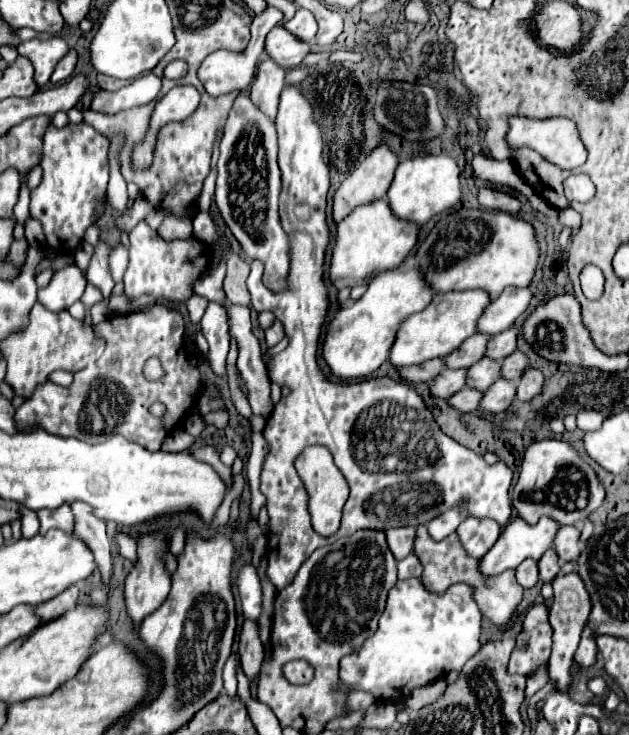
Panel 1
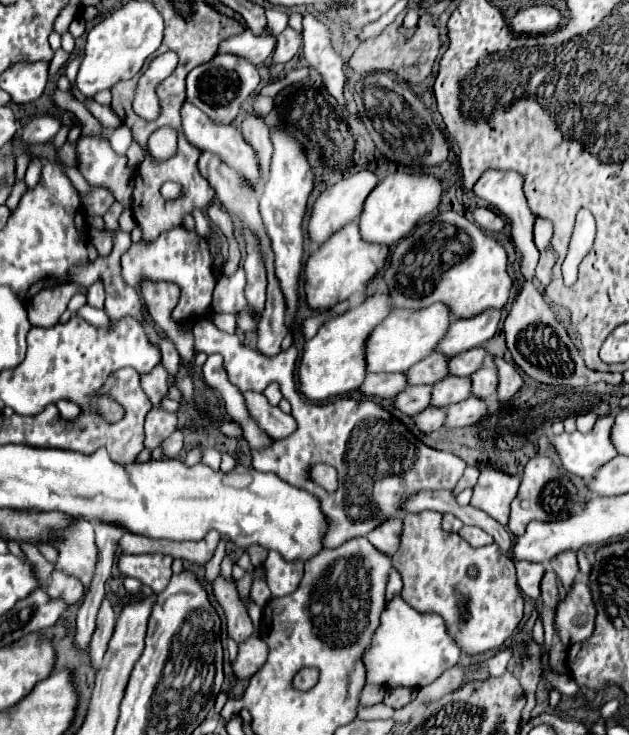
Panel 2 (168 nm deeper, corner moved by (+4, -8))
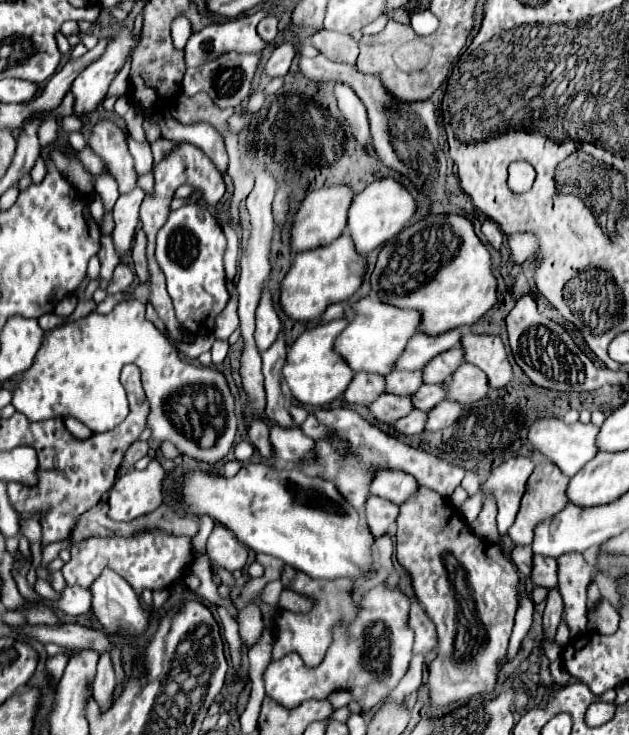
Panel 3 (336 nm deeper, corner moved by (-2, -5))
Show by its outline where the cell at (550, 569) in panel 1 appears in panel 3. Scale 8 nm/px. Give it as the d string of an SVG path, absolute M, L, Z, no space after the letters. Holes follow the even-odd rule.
M550 589L548 593L548 603L546 603L546 609L544 609L544 635L550 643L554 643L554 635L556 635L556 629L560 625L560 619L562 619L562 597L558 595L556 589Z

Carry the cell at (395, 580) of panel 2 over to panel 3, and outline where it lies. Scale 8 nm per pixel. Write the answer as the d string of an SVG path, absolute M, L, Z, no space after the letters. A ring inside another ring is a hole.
M378 585L362 595L360 611L356 619L346 625L334 625L334 635L326 657L318 667L306 667L298 653L288 653L278 661L270 661L264 671L266 697L274 699L282 707L298 707L308 699L324 699L330 691L342 689L368 713L376 707L404 677L412 659L414 633L408 627L410 599L394 585Z

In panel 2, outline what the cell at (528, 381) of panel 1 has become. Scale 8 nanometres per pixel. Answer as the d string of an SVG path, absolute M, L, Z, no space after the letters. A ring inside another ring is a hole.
M496 358L494 360L496 362L496 366L498 366L498 372L500 372L500 384L498 384L498 400L510 400L522 386L524 386L524 382L522 382L522 376L520 376L520 372L512 366L512 364L508 364L508 362L504 362L502 358Z

